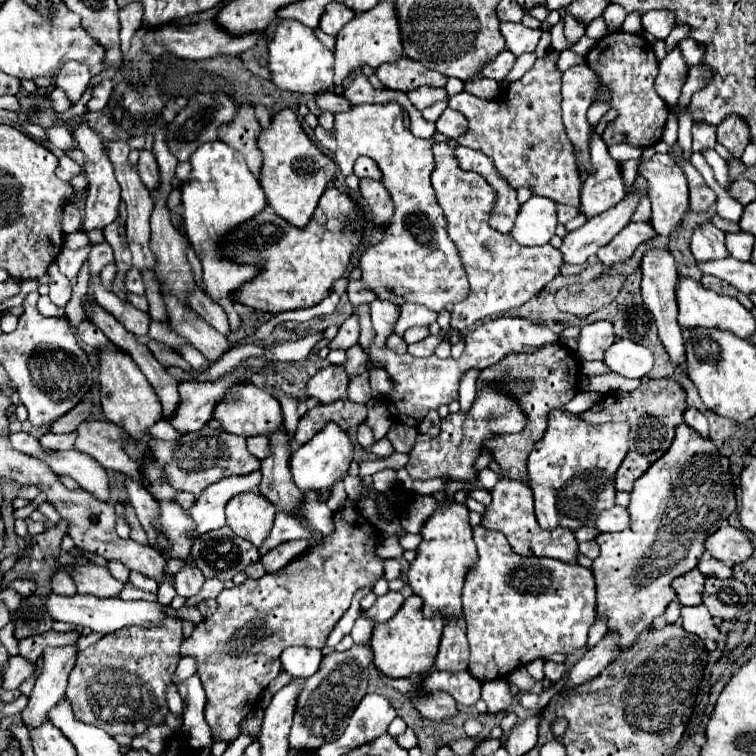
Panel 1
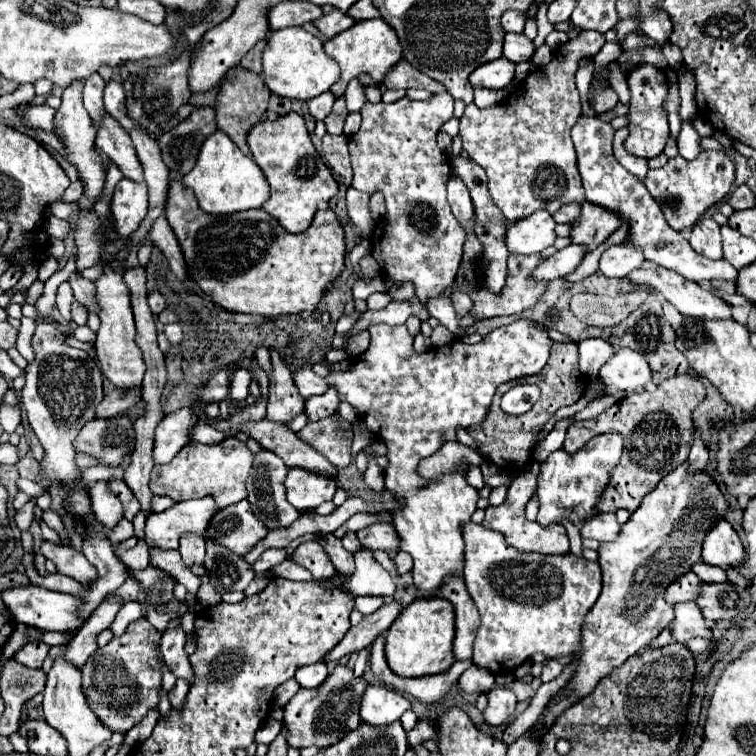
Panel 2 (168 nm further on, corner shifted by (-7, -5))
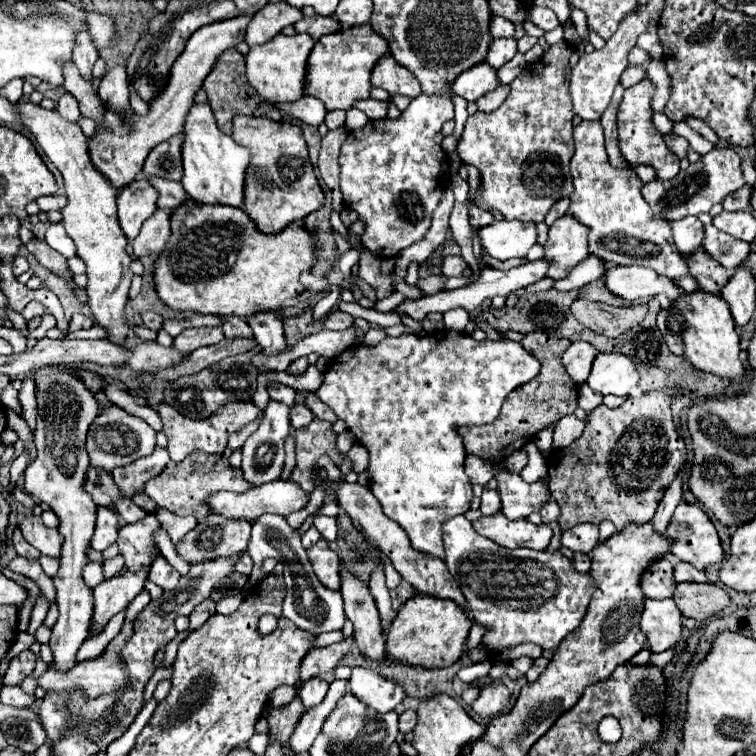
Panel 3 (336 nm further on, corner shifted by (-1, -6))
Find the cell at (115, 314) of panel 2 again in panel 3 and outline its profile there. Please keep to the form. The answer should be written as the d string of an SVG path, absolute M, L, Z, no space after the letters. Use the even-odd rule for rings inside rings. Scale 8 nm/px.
M30 100L14 102L14 110L20 116L20 122L26 130L30 130L36 138L36 142L42 146L48 160L60 170L64 178L66 198L68 204L62 210L64 226L68 236L76 244L78 256L86 262L86 274L88 274L88 298L90 298L90 310L96 318L96 322L108 330L108 340L124 346L128 324L126 324L126 302L128 302L128 288L132 280L130 272L130 254L126 252L126 236L118 224L116 216L116 190L114 186L100 176L100 172L92 166L90 154L88 154L88 138L82 134L80 124L70 124L60 118L56 110L42 110L40 104L32 104Z

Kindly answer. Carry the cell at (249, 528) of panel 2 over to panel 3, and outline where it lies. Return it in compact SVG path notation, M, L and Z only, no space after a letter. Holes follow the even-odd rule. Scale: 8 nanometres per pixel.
M212 514L204 518L204 522L198 522L198 526L192 532L188 532L188 536L184 536L180 544L176 544L176 552L180 554L184 562L196 564L196 562L206 562L206 560L216 560L218 556L232 556L232 554L244 552L248 540L250 540L250 522L226 520L222 516L218 518Z

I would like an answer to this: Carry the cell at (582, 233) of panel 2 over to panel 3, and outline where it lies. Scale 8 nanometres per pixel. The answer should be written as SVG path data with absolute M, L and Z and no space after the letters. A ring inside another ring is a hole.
M562 216L550 226L548 242L544 244L544 260L550 262L548 278L564 278L576 264L588 256L588 228L572 216Z

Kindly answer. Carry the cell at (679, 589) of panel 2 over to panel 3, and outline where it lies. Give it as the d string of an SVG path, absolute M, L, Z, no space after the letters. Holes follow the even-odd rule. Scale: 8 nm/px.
M664 558L652 564L652 568L648 568L648 572L644 572L644 576L640 578L640 584L642 584L644 596L648 598L654 598L654 600L672 598L672 592L676 588L676 582L672 576L672 562Z

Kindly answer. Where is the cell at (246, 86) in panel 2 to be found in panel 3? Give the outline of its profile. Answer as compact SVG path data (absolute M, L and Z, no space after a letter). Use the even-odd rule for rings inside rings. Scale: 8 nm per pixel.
M228 48L222 52L212 68L212 72L204 80L204 90L208 94L208 104L216 116L218 128L224 134L232 132L232 118L238 114L254 114L254 110L260 104L260 96L256 96L254 88L246 80L246 66L244 66L244 56L238 50Z

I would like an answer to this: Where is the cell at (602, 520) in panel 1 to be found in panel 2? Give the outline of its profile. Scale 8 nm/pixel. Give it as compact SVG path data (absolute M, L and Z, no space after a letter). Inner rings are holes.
M614 513L594 515L594 519L586 521L580 527L582 537L596 539L596 541L614 541L618 537L618 531L620 531L620 523L618 523Z

